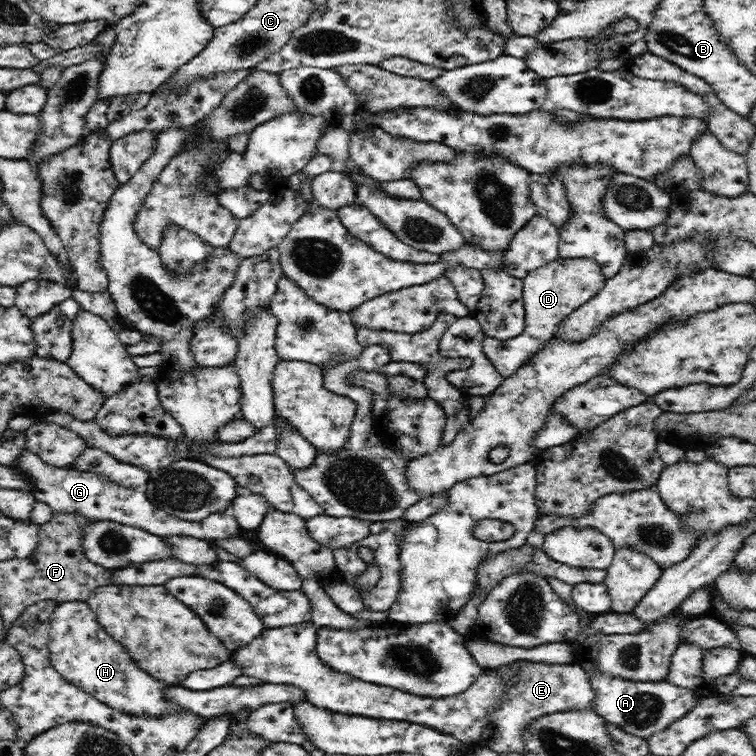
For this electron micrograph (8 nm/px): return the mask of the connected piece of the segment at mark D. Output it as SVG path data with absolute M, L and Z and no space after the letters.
M558 257L554 262L529 272L523 278L523 308L525 310L524 332L515 338L497 340L496 337L483 338L483 352L491 364L506 379L512 376L527 358L543 348L559 330L559 325L576 309L586 304L605 285L602 271L594 259Z

